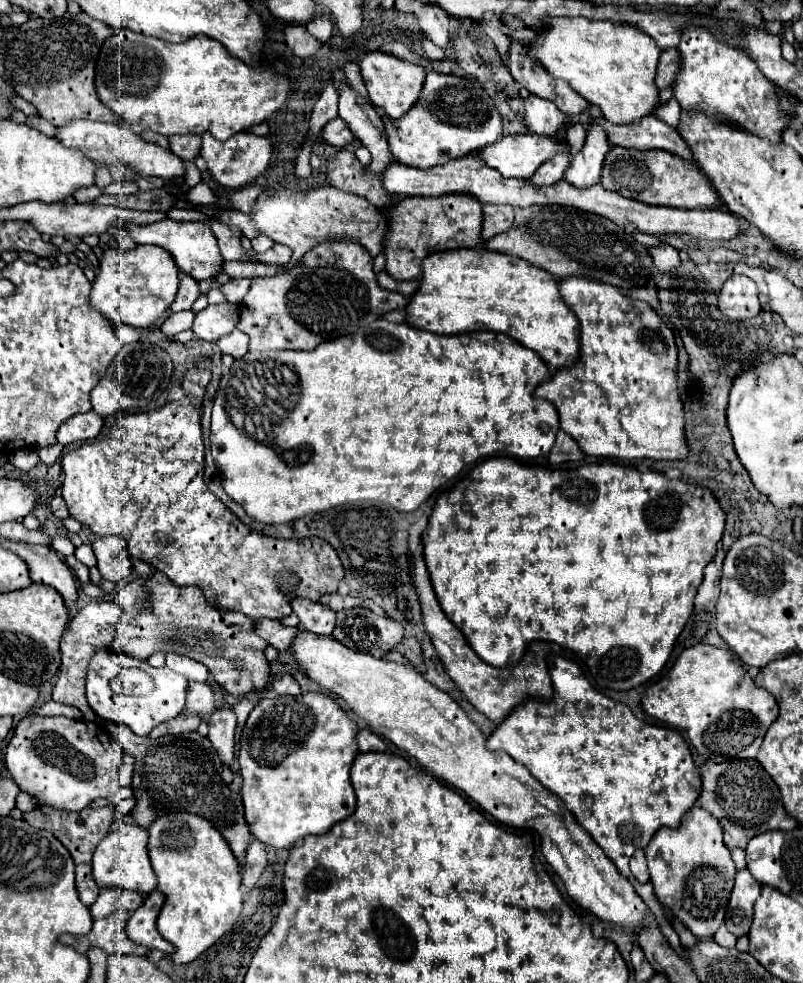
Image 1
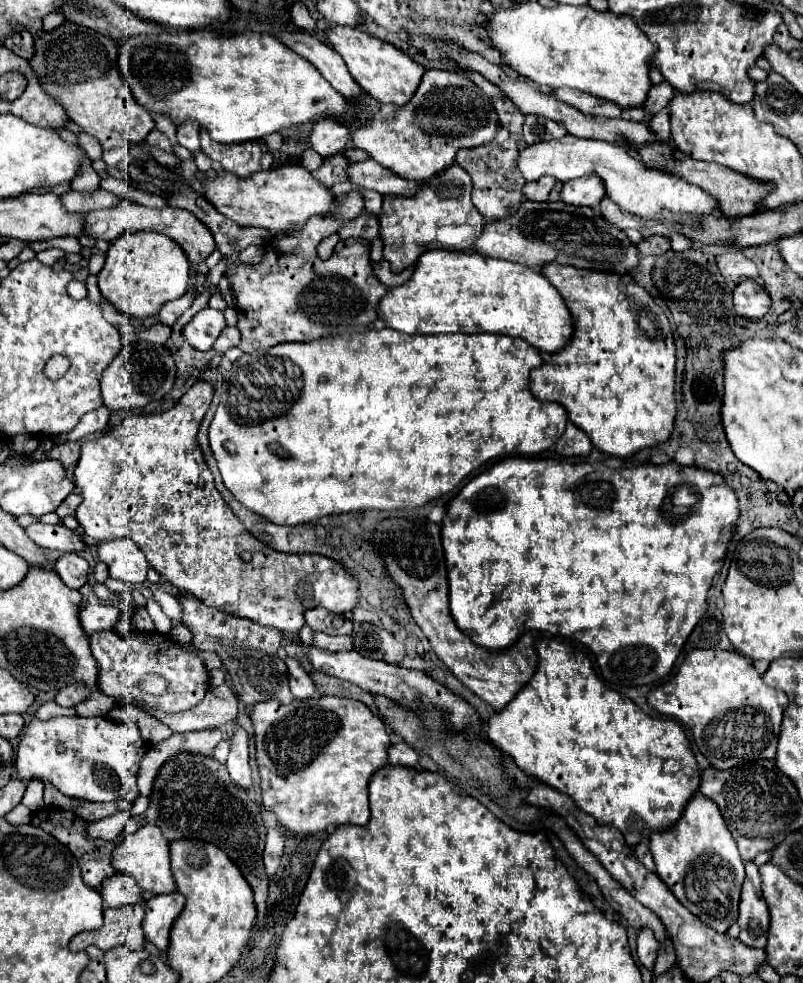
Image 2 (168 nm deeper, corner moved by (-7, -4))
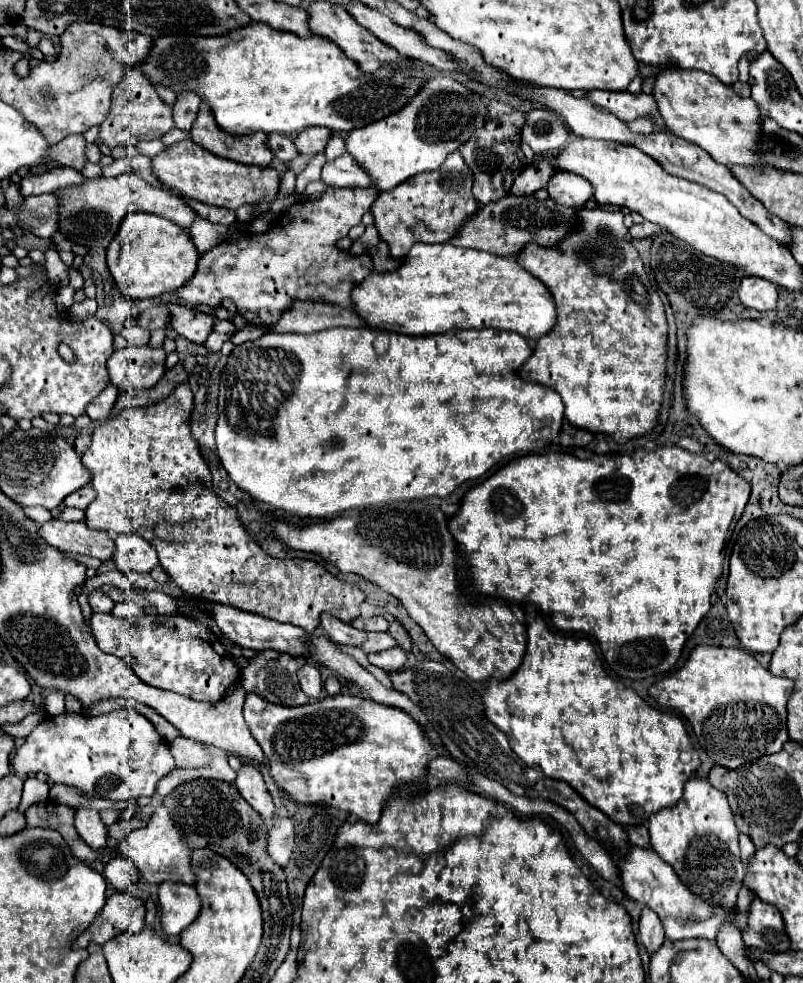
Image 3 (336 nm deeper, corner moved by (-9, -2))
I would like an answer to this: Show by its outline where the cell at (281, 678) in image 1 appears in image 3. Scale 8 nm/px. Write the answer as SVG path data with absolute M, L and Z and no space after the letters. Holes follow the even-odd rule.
M306 663L304 667L298 669L298 681L302 691L310 697L310 699L318 699L320 691L322 691L322 675L318 671L316 665Z

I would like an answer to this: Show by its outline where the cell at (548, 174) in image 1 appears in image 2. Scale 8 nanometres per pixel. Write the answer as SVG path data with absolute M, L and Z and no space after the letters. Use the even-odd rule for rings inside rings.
M540 177L540 181L530 181L524 185L524 197L530 201L548 201L554 183L556 179L546 179L546 177Z

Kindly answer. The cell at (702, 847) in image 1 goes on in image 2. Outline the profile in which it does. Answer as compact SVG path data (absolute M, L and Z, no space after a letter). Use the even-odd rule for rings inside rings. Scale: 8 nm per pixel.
M700 793L694 795L676 825L652 833L650 851L658 877L692 915L718 933L726 933L728 927L736 923L744 863L740 861L736 843L732 841L716 803L708 801L708 797L700 797Z

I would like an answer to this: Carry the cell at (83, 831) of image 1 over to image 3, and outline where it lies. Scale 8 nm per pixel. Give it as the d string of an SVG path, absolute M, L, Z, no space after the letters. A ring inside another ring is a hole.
M34 803L26 811L26 827L44 827L44 829L54 829L58 831L72 853L86 863L92 863L104 855L104 851L92 851L84 839L76 833L74 827L74 809L68 805L58 805L58 803Z

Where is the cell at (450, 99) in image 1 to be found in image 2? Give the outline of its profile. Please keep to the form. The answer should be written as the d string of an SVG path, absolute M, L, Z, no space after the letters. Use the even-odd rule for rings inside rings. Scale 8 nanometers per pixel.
M430 69L424 73L422 83L408 105L396 109L394 105L382 105L374 117L352 133L356 147L364 149L374 161L390 169L392 173L406 179L430 179L432 175L448 169L454 163L454 157L460 149L472 149L486 145L496 137L498 131L498 113L486 93L472 91L472 81L464 79L458 73Z

